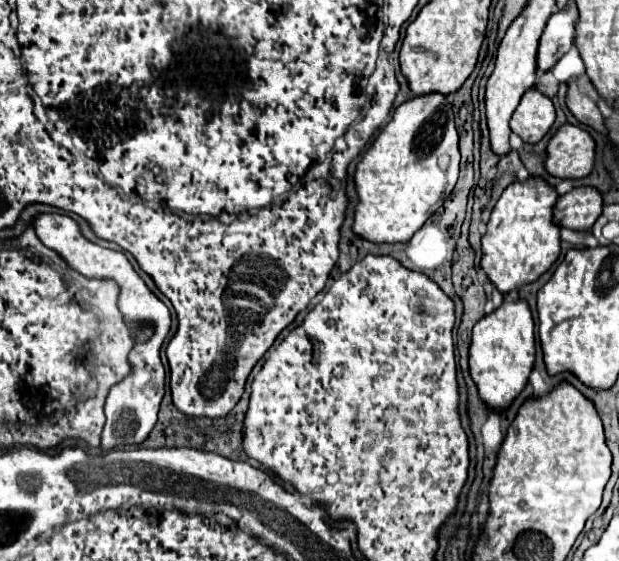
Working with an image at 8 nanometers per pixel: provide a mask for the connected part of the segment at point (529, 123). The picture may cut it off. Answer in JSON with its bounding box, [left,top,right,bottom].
[511,88,555,144]

